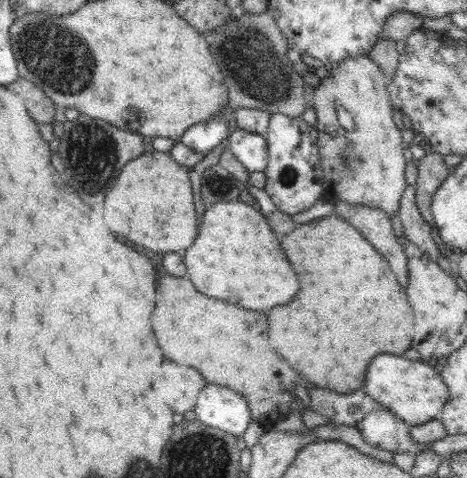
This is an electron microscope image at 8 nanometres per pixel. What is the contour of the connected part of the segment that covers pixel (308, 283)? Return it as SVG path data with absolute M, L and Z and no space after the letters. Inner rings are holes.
M333 213L331 216L327 216L318 220L313 220L312 222L298 225L291 235L285 235L281 237L281 247L283 251L287 253L287 259L293 267L293 271L297 273L297 279L301 281L301 297L297 293L297 297L287 303L285 307L273 307L269 311L269 341L271 341L271 347L285 359L289 361L289 365L297 371L311 371L309 367L313 367L313 371L317 373L317 386L329 390L336 391L337 393L345 393L349 395L353 393L356 389L363 388L366 378L366 371L368 371L368 365L373 361L375 355L379 353L391 353L404 355L407 349L412 347L412 338L414 337L414 315L407 299L406 292L403 293L403 289L399 287L396 275L389 269L388 261L371 245L367 242L363 235L361 235L358 229L355 229L348 221L337 216ZM313 363L323 363L321 367L315 367Z

